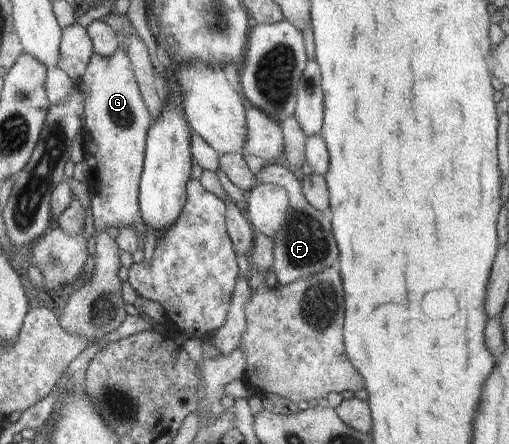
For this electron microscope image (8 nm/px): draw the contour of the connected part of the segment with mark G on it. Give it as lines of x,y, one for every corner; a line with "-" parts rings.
119,47
109,58
93,53
85,74
79,79
82,91
86,93
84,104
84,143
86,150
84,160
88,164
97,182
97,192
91,197
92,214
94,218
94,236
99,231
105,231
109,226
135,227
141,222
141,211
138,203
140,195
140,178
144,167
146,153
146,138
152,125
152,116
142,99
134,70
128,54

